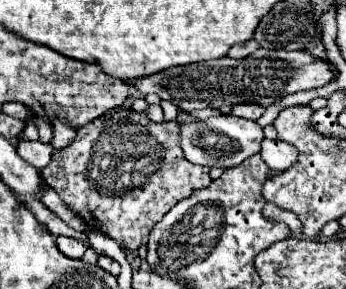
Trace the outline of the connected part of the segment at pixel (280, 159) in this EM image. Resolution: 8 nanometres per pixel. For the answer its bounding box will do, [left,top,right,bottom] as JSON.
[259,139,297,171]

